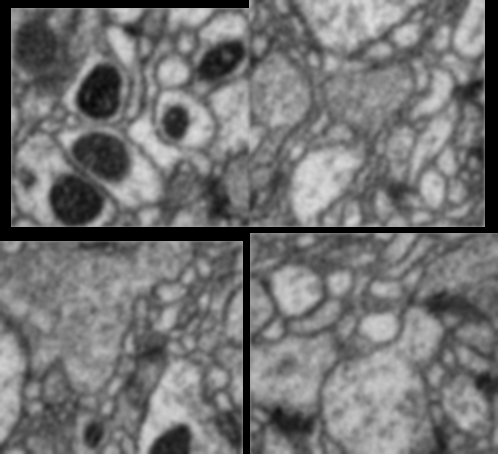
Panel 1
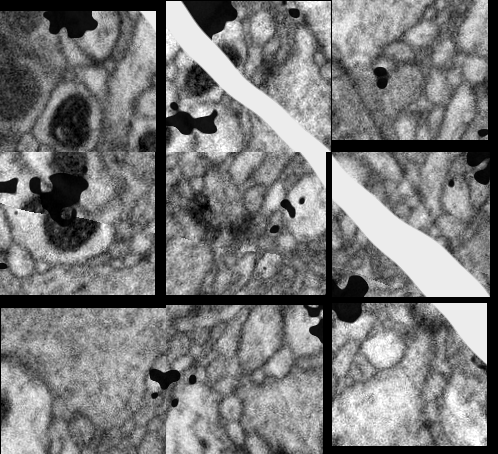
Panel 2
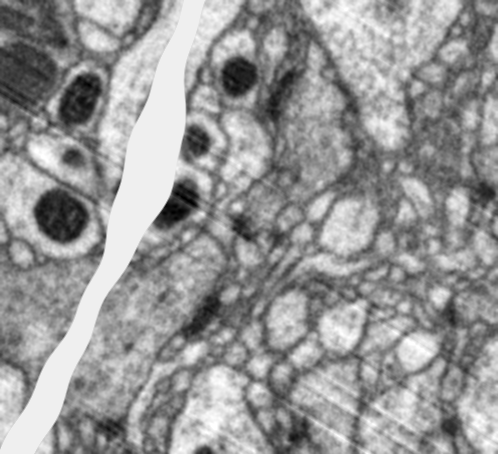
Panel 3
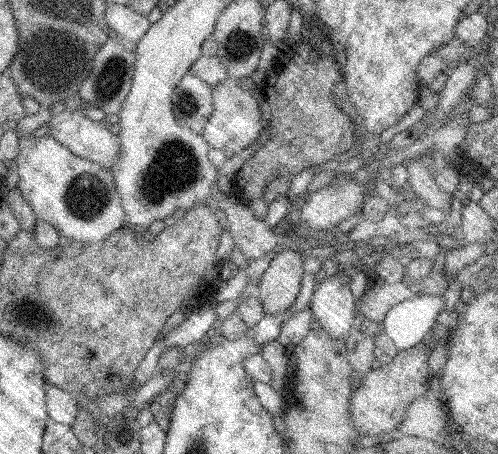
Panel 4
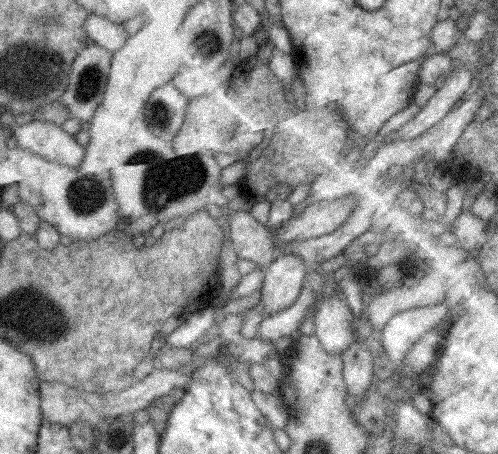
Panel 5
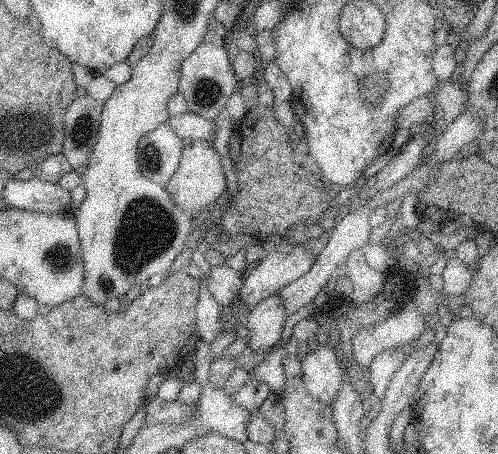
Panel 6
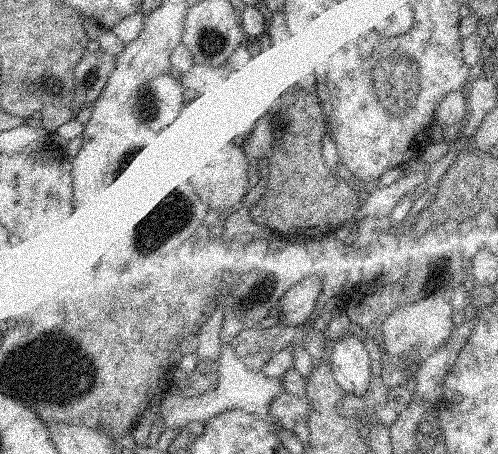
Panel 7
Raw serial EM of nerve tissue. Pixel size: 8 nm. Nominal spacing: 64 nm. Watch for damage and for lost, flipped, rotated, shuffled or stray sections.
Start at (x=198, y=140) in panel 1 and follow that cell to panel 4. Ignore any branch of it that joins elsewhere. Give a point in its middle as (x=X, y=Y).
(x=193, y=105)

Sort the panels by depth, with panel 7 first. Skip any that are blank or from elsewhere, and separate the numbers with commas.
7, 6, 5, 4, 3, 2, 1

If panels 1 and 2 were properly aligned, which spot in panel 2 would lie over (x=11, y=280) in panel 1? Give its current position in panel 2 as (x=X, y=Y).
(x=33, y=314)

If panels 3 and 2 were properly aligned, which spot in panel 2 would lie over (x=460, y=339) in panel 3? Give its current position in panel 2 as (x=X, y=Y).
(x=428, y=338)

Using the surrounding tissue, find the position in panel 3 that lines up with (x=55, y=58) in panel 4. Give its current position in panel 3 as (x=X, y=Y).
(x=25, y=76)

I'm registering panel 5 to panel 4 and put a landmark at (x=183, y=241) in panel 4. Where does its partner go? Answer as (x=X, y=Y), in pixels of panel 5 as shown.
(x=183, y=244)

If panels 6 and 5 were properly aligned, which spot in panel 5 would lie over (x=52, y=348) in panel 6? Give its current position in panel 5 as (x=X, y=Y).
(x=71, y=282)

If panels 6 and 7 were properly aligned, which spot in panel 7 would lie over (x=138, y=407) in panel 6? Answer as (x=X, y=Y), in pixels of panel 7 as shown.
(x=161, y=379)

